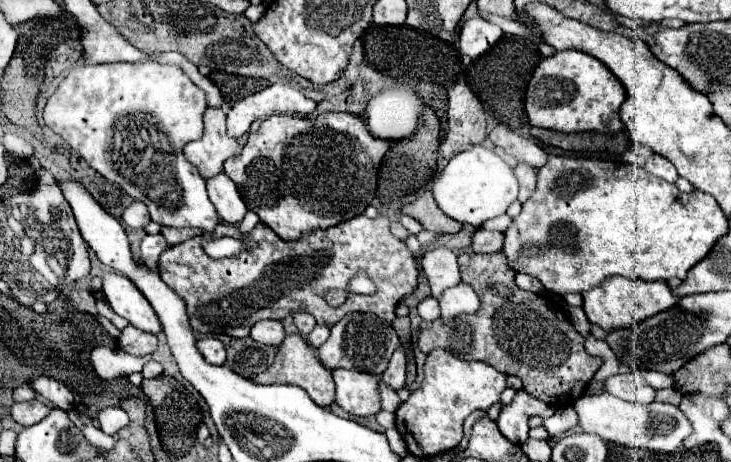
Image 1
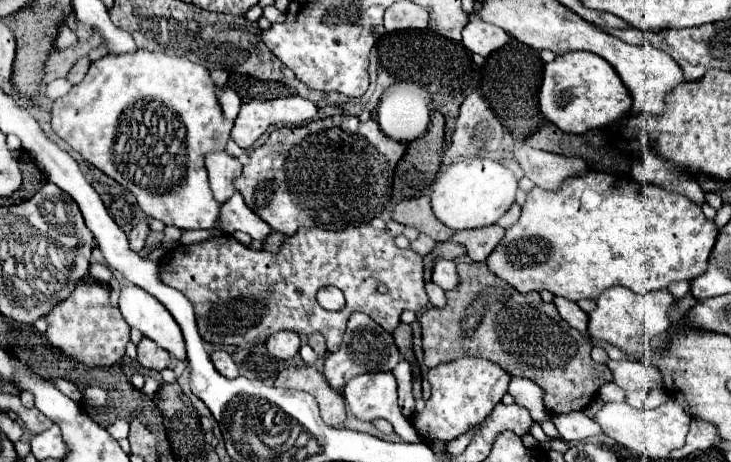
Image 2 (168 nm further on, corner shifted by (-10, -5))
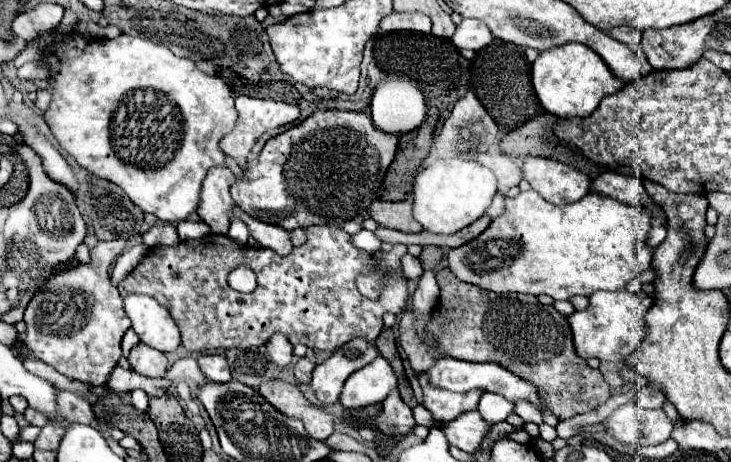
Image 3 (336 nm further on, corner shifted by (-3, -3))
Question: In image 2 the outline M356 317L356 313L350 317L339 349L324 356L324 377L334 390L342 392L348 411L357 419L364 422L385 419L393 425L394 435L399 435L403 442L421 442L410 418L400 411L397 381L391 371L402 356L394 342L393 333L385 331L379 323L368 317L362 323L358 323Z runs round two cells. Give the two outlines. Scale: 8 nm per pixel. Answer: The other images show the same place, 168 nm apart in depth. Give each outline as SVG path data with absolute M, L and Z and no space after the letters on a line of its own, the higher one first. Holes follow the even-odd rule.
M356 313L350 317L348 329L345 329L343 342L339 349L324 356L324 377L331 387L339 392L342 392L346 383L354 376L372 372L391 372L402 358L400 350L394 342L393 333L385 331L379 323L375 323L368 317L362 323L358 323L356 317L358 317Z
M372 372L354 376L344 386L342 396L348 411L360 421L374 422L374 420L385 419L393 425L394 435L399 435L403 442L421 442L418 432L411 425L410 418L405 417L400 411L397 381L392 372Z

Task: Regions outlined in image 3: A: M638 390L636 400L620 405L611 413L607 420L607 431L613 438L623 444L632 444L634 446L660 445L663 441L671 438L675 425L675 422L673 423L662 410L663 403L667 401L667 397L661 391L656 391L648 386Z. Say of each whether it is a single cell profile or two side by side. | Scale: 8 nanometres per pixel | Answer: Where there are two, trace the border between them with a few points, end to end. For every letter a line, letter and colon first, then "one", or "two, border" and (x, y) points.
A: two, border (636, 400), (644, 408), (661, 410)

